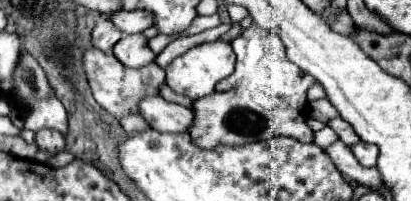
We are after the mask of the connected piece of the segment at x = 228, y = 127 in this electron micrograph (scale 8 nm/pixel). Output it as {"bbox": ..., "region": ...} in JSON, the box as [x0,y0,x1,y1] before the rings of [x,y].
{"bbox":[189,33,315,149],"region":[[[267,33],[263,39],[265,67],[263,73],[247,73],[231,91],[211,93],[193,103],[195,123],[189,129],[193,145],[201,149],[215,149],[219,145],[245,145],[253,141],[265,141],[277,135],[289,135],[301,141],[313,141],[313,131],[305,123],[307,91],[315,83],[311,75],[305,75],[299,67],[285,57],[281,39]]]}

